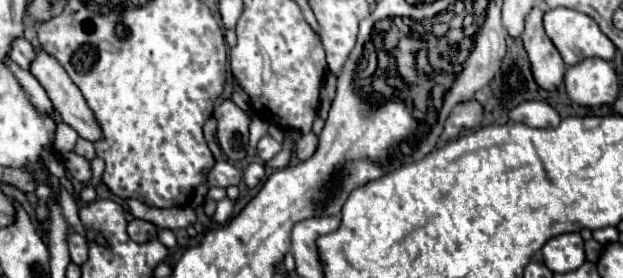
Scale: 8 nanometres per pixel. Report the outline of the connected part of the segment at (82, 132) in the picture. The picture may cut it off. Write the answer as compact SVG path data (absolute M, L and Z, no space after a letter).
M37 51L37 59L31 65L31 73L35 75L35 79L43 85L43 89L47 91L53 107L59 111L59 115L63 117L63 123L67 123L69 127L73 127L77 131L79 137L87 139L87 141L99 141L101 139L101 125L97 125L97 119L93 117L93 111L89 109L85 97L81 95L81 91L77 89L77 85L73 85L71 77L65 73L65 69L45 51Z

